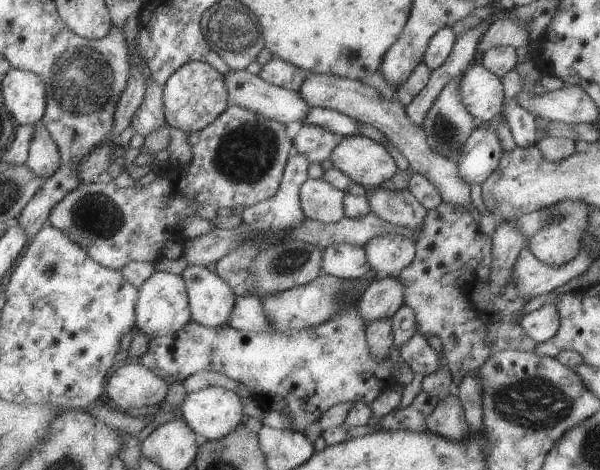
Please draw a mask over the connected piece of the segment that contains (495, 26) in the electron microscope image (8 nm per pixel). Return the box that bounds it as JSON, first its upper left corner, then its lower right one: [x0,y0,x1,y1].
[477,19,531,52]

